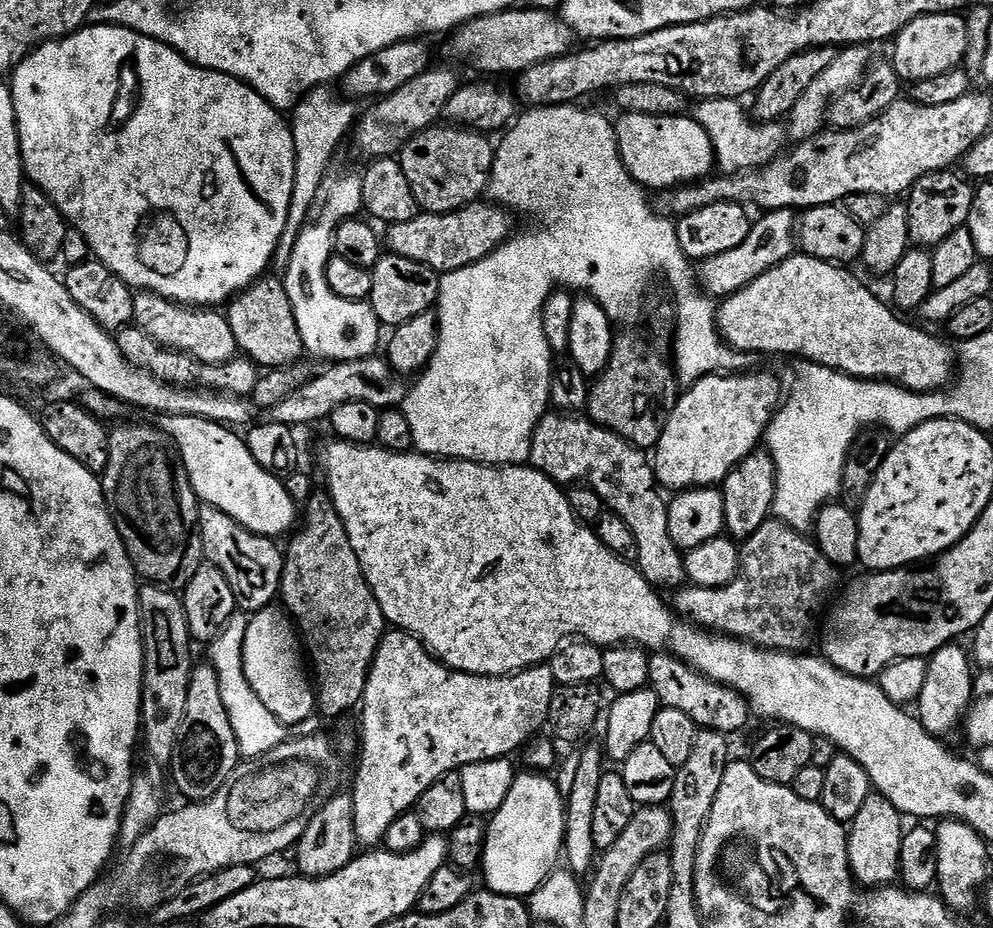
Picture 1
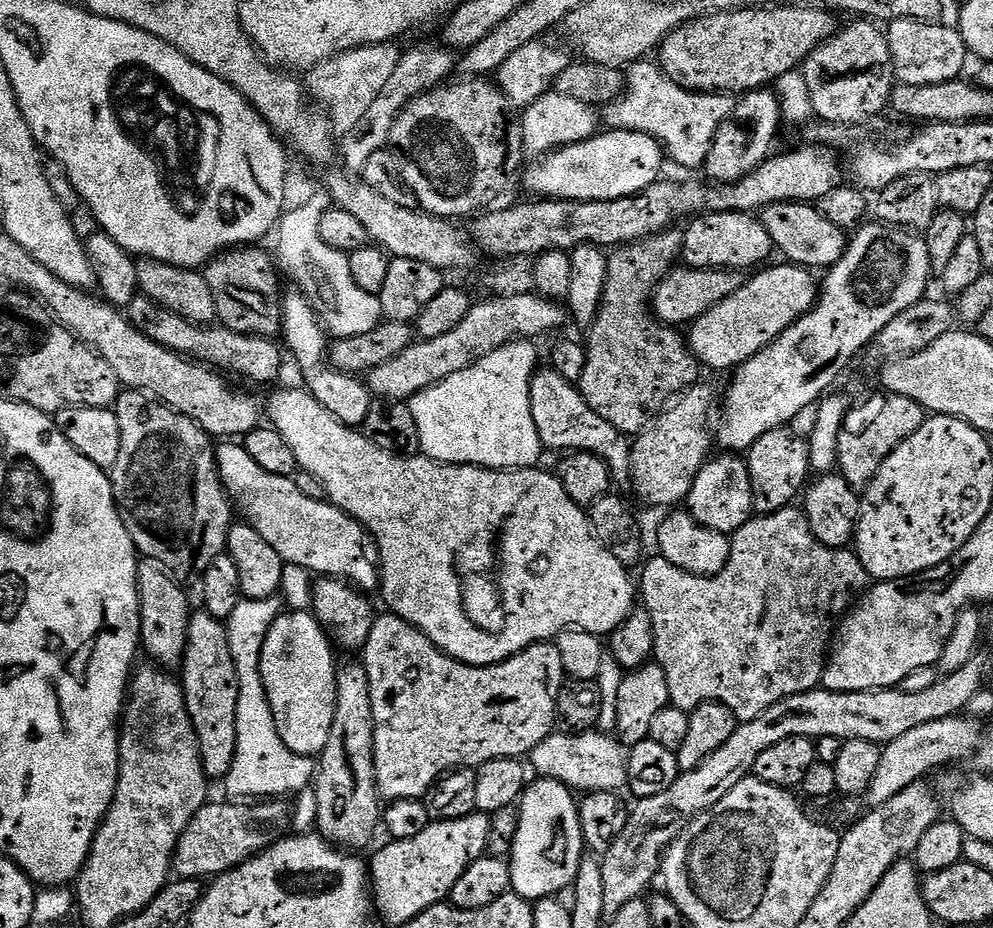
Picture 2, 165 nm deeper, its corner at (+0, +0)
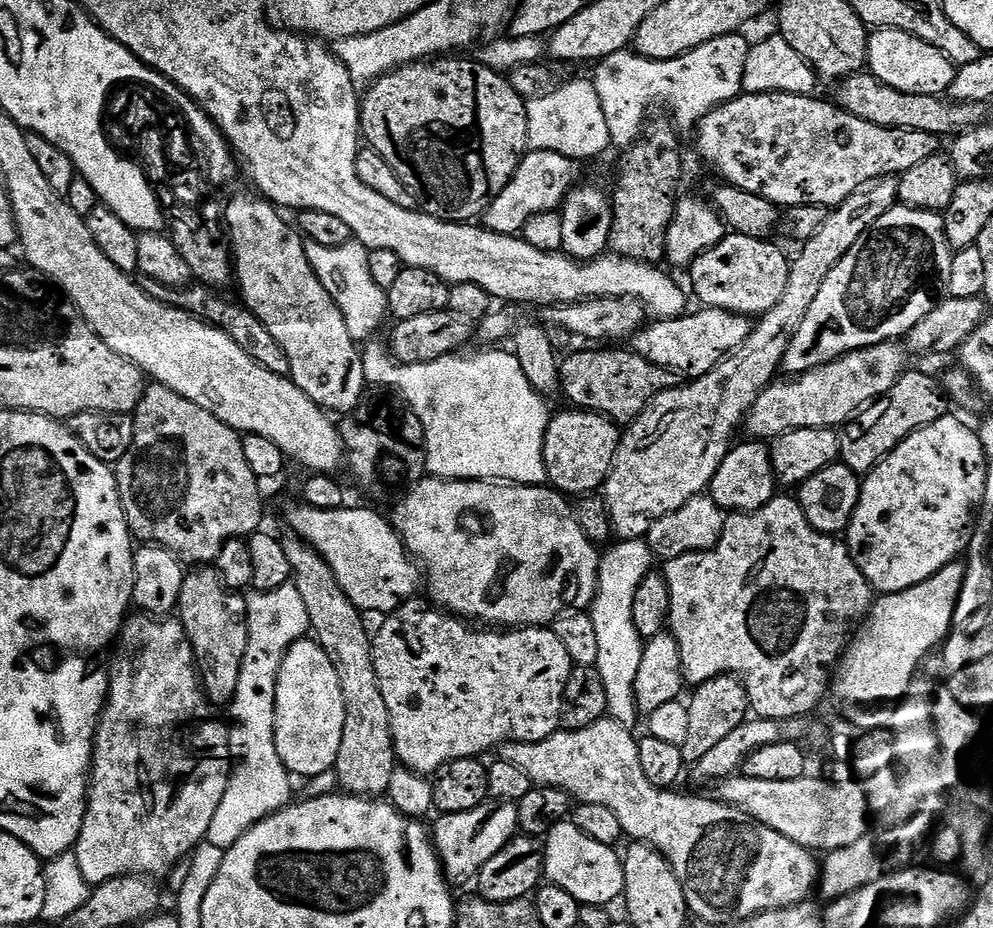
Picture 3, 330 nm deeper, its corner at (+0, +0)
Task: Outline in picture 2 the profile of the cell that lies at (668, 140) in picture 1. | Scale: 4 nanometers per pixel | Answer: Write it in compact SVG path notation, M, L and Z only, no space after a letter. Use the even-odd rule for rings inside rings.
M600 130L588 140L577 144L565 144L537 159L524 172L524 188L532 198L546 200L580 200L598 202L599 200L617 200L638 194L646 186L661 179L660 167L666 163L664 149L659 142L640 132L622 132L619 130Z

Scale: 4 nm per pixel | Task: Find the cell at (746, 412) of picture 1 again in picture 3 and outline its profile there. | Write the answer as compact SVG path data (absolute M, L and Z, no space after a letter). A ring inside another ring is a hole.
M897 206L882 214L882 218L878 218L878 222L874 222L874 226L864 232L854 246L850 246L838 266L826 274L818 298L814 298L810 310L806 310L806 318L786 350L783 371L788 374L808 372L811 368L834 362L848 352L907 337L908 331L936 308L938 297L945 291L950 278L953 251L946 238L941 213Z

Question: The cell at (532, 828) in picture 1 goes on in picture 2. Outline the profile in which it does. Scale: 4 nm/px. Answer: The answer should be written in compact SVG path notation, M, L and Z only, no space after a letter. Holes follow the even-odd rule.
M557 780L533 781L518 801L518 832L510 853L511 891L529 902L555 897L564 887L573 887L579 864L586 857L580 810L577 801L572 801L573 789Z

